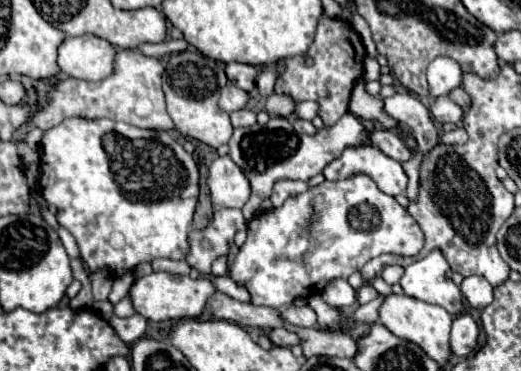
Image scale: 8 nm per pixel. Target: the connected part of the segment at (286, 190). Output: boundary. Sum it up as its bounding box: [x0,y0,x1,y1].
[271,179,309,207]

